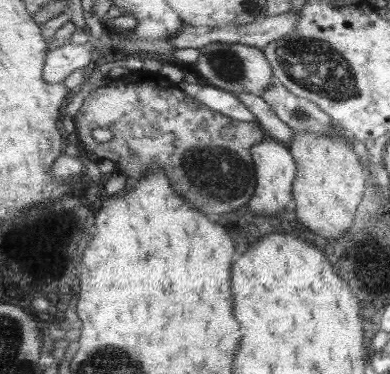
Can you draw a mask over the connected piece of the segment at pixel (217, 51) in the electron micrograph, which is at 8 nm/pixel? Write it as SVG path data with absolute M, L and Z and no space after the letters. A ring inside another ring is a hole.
M211 43L199 48L194 64L195 74L203 77L208 85L233 95L249 93L261 97L269 86L273 85L272 65L260 48L245 44Z

